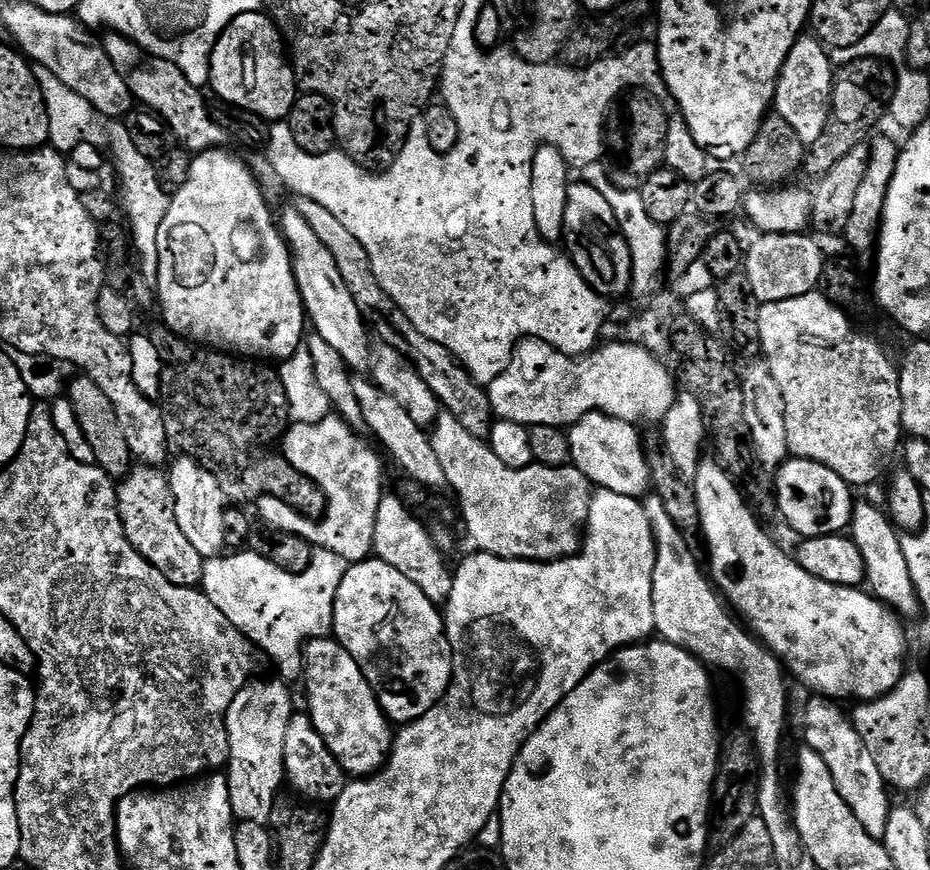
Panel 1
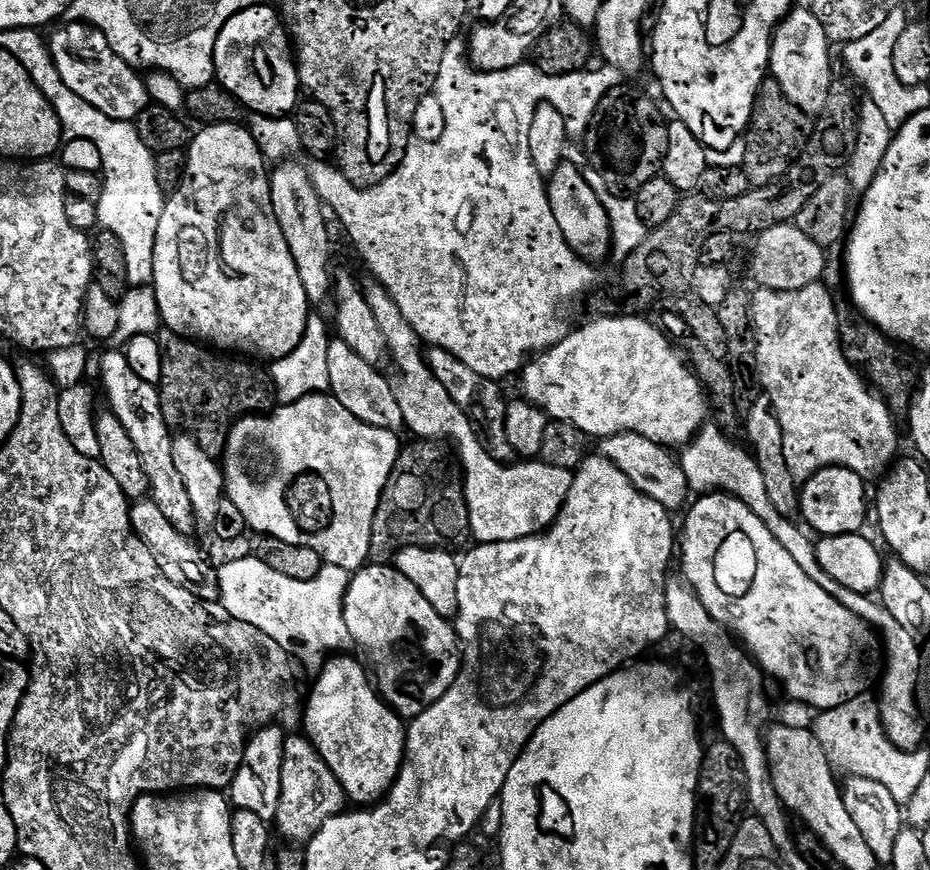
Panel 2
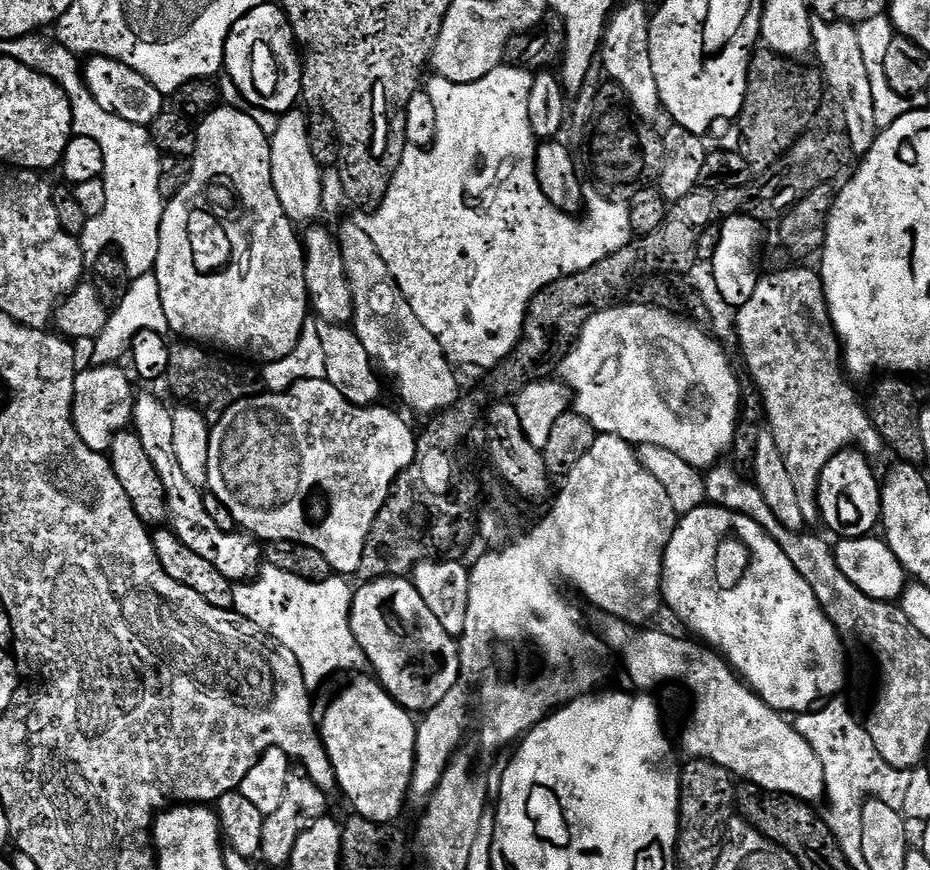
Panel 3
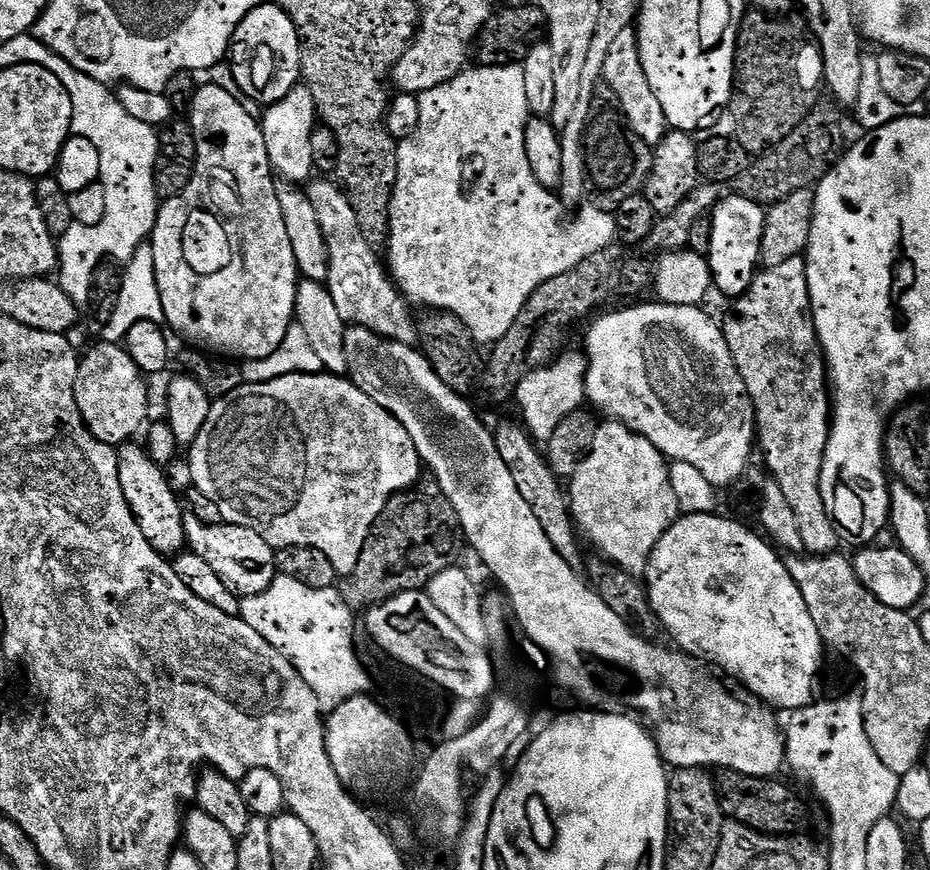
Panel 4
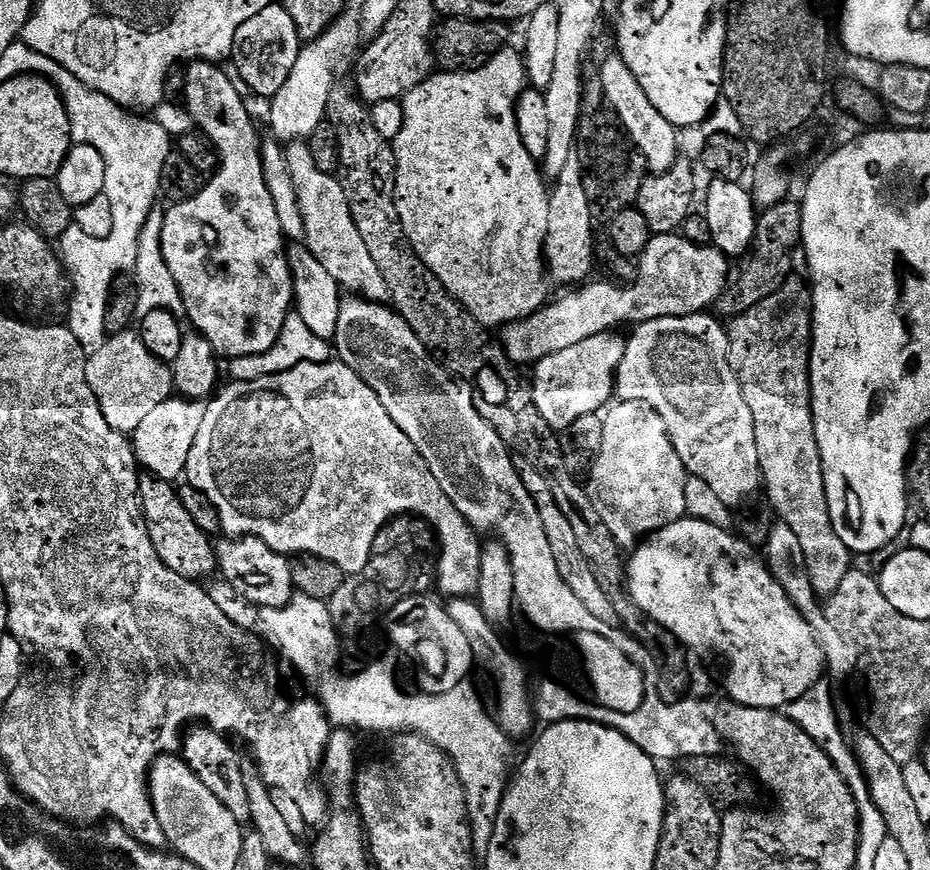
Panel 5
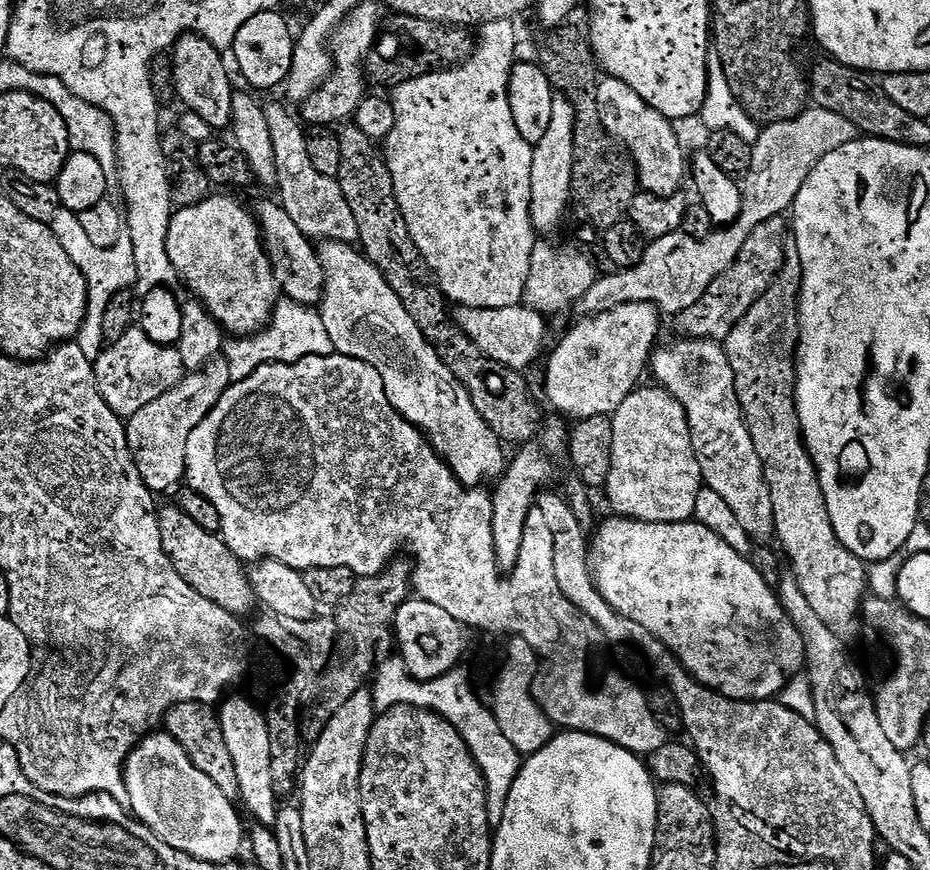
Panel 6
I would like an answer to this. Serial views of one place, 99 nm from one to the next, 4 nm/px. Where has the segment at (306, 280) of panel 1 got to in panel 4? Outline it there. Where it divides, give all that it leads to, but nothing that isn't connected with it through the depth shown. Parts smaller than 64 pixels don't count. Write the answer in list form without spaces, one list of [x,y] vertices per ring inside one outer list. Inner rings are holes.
[[[298,86],[277,104],[269,104],[263,109],[262,127],[266,138],[266,154],[270,154],[273,173],[281,181],[304,186],[314,176],[314,146],[312,135],[318,127],[314,94],[307,86]]]

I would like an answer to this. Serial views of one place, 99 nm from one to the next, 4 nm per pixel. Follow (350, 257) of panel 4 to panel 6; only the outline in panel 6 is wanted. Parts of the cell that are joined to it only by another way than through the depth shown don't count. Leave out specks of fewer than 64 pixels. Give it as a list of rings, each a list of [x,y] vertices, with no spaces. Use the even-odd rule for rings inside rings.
[[[268,104],[264,109],[266,123],[270,126],[270,138],[274,141],[274,158],[278,161],[278,203],[290,214],[290,219],[313,242],[337,240],[355,245],[359,241],[358,222],[350,211],[350,202],[342,194],[342,186],[335,176],[318,174],[310,153],[306,151],[308,137],[305,125],[296,120],[280,104]]]

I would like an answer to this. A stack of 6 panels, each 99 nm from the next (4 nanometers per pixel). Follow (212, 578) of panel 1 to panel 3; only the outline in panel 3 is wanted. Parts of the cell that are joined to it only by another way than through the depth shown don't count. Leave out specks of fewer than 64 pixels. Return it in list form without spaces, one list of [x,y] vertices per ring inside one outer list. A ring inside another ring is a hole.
[[[268,566],[251,582],[240,582],[233,587],[232,608],[290,649],[302,665],[305,677],[332,676],[342,670],[352,670],[364,660],[363,652],[353,638],[351,619],[354,590],[348,583],[350,582],[345,577],[338,574],[325,580],[307,581]]]

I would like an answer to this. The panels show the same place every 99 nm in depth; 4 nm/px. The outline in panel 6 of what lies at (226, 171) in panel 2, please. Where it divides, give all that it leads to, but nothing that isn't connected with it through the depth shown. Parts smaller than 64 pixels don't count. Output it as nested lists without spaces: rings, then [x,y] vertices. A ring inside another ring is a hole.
[[[185,34],[171,49],[172,65],[174,66],[174,82],[179,103],[187,111],[198,114],[208,122],[214,130],[227,129],[232,123],[232,94],[234,85],[228,77],[228,68],[224,65],[221,49],[206,42],[204,36]],[[213,194],[198,206],[179,209],[173,215],[168,231],[168,257],[177,271],[179,279],[192,291],[208,313],[220,323],[225,333],[236,338],[251,338],[268,326],[272,312],[276,309],[278,285],[274,278],[272,263],[264,251],[264,237],[251,207],[247,208],[240,200],[228,196],[232,194]]]

